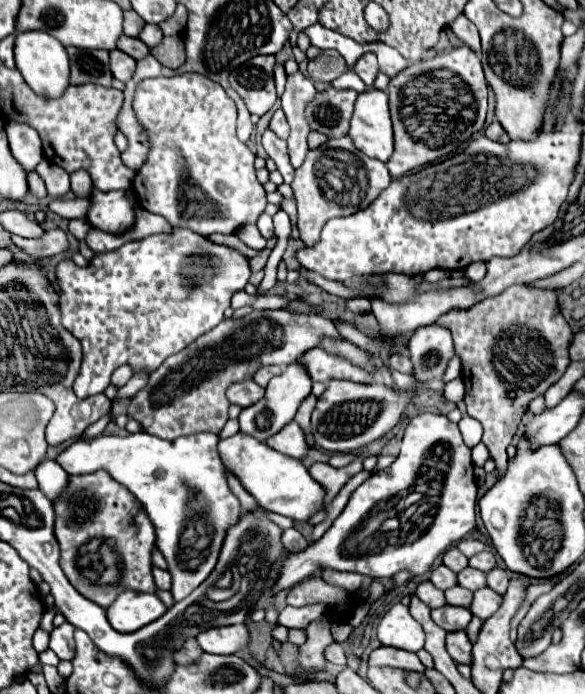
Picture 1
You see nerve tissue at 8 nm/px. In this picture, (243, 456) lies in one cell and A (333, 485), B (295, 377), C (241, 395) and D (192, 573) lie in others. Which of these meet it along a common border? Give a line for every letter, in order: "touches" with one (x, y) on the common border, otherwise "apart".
A: touches (319, 485)
B: touches (252, 435)
C: apart
D: touches (219, 458)

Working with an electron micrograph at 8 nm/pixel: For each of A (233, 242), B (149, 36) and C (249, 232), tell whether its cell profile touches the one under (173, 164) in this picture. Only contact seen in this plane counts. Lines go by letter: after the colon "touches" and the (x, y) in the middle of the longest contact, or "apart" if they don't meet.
A: touches (221, 233)
B: apart
C: touches (243, 225)

